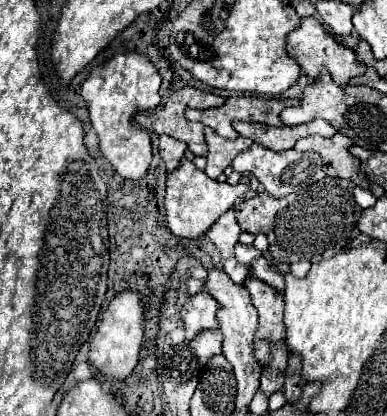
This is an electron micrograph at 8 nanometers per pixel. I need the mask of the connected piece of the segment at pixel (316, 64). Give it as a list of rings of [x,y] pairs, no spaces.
[[[304,17],[304,19],[300,21],[300,27],[288,35],[288,53],[290,53],[292,59],[296,59],[296,63],[300,65],[300,69],[302,69],[312,81],[318,81],[320,71],[326,69],[326,71],[332,75],[332,79],[334,79],[334,83],[336,83],[338,87],[346,87],[352,77],[364,75],[364,71],[366,71],[366,67],[356,61],[354,51],[342,47],[334,37],[330,37],[330,35],[324,31],[324,27],[322,27],[314,17]]]

